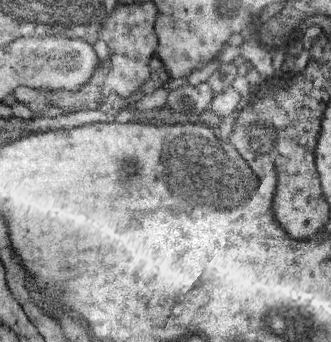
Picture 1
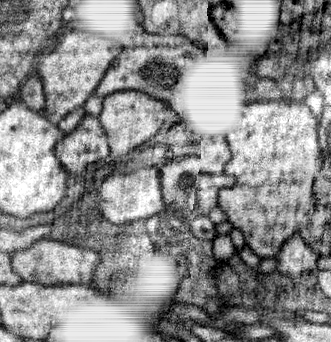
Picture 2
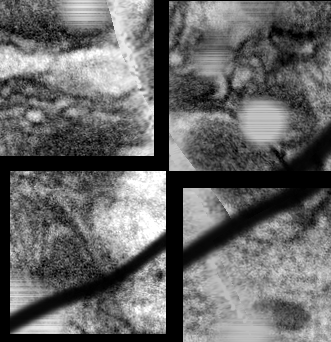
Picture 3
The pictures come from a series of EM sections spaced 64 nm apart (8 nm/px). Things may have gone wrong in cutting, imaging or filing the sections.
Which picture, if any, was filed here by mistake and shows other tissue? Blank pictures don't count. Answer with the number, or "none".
2

